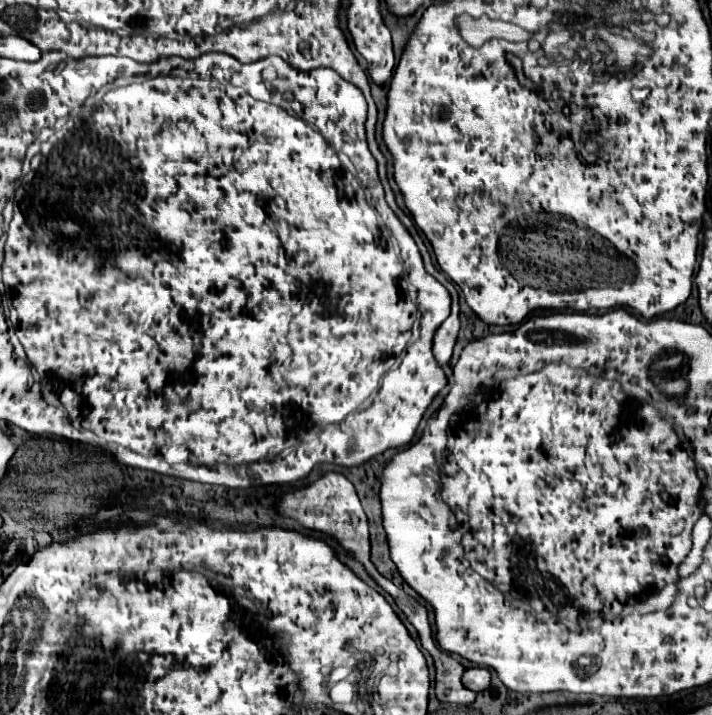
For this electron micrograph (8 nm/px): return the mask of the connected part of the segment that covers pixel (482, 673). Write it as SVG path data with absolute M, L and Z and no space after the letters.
M468 668L464 670L462 674L462 684L468 688L468 690L474 690L474 692L482 692L490 686L490 672L486 668Z

